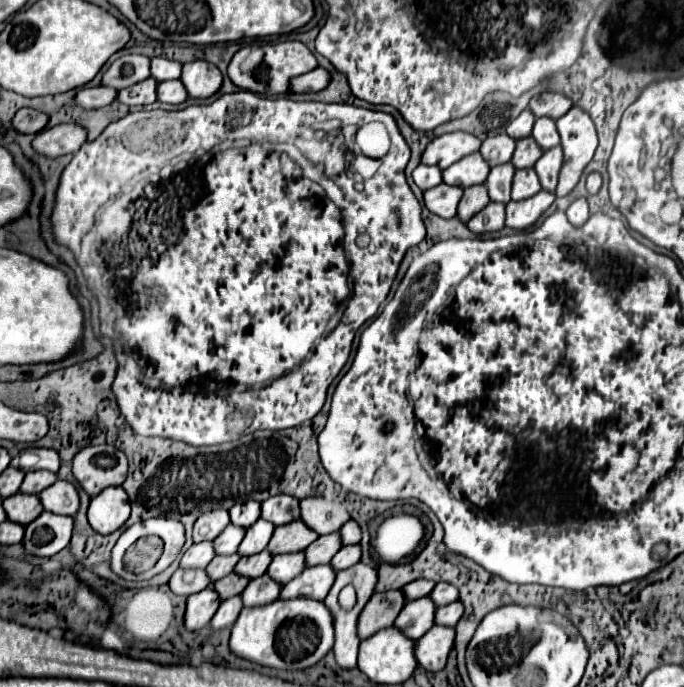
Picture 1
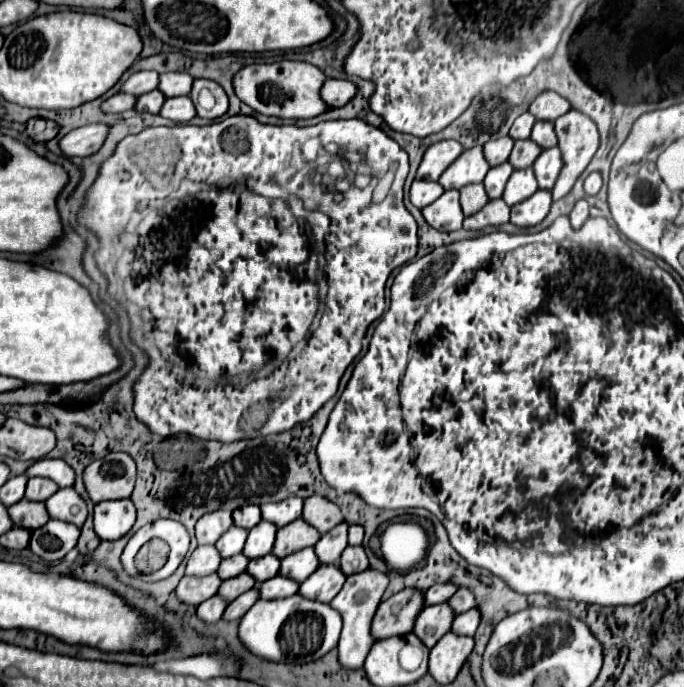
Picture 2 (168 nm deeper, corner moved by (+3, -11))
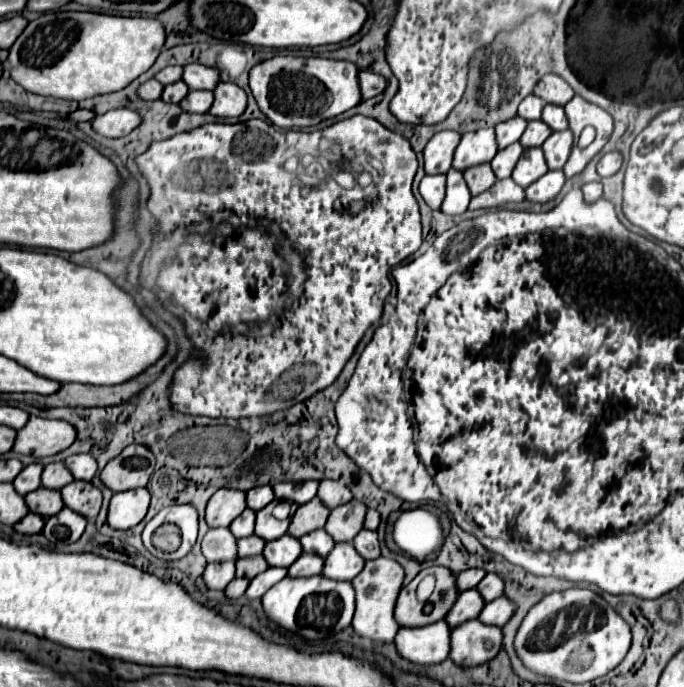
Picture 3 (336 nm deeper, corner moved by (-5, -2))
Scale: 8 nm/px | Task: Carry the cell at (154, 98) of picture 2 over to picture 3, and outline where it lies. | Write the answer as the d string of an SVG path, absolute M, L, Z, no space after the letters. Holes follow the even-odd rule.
M174 82L174 84L168 84L162 92L162 100L164 102L174 102L178 104L184 96L188 94L188 86L184 82Z

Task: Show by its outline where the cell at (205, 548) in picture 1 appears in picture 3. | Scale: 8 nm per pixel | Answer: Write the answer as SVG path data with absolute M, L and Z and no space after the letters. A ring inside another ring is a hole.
M210 528L202 540L202 554L208 562L236 560L236 538L228 528ZM216 542L216 548L210 546Z

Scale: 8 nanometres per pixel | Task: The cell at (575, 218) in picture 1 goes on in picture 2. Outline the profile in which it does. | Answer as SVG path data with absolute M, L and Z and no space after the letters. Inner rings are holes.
M580 199L570 213L572 229L580 229L586 223L586 219L588 219L588 203L586 203L586 199Z

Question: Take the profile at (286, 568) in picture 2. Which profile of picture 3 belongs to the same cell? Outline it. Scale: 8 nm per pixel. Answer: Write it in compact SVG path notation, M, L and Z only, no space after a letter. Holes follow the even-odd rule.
M316 530L310 534L304 534L304 538L300 538L304 552L312 552L312 554L320 554L322 558L326 558L326 554L334 548L334 540L330 534L326 534L326 530Z

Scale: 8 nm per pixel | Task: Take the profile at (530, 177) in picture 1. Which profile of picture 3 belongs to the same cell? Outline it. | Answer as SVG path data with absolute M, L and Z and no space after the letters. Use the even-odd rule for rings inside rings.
M532 148L532 150L524 150L524 154L520 156L512 178L516 184L520 184L522 188L530 186L534 180L538 180L540 176L544 176L548 172L546 160L544 160L544 152L542 148Z

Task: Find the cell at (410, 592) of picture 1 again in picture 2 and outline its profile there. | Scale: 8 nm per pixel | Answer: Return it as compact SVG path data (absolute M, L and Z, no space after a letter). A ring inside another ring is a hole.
M452 583L434 585L434 587L430 587L428 591L424 591L424 603L426 603L426 605L444 603L444 601L448 601L456 591L458 591L458 587L456 587L456 585L452 585Z

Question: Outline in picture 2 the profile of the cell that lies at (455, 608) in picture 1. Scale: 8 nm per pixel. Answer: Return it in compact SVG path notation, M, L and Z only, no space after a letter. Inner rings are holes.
M472 609L472 611L466 611L466 613L460 613L454 617L452 621L452 633L456 635L474 635L476 627L480 623L480 613L478 609Z

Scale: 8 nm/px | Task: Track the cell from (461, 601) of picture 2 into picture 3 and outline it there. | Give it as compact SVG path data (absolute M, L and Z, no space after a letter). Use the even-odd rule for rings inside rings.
M486 574L486 578L478 584L478 590L486 602L492 602L504 596L504 580L498 574Z

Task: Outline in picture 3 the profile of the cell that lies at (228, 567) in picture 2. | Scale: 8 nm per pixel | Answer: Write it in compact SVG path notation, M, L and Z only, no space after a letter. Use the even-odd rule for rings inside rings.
M252 534L248 538L240 538L238 540L238 556L244 558L244 556L254 556L254 554L262 554L264 550L264 538Z

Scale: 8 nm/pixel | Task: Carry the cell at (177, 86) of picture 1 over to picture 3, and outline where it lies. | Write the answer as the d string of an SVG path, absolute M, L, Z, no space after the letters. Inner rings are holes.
M190 90L188 96L180 102L180 106L188 112L198 112L198 114L204 114L210 110L214 102L214 94L212 92L198 92L198 90Z

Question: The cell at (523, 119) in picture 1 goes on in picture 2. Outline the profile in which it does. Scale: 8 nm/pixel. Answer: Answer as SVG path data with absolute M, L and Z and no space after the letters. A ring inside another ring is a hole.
M522 113L522 115L514 121L514 125L512 125L512 129L510 129L510 137L512 137L514 141L516 141L516 139L528 139L534 123L536 123L534 115Z

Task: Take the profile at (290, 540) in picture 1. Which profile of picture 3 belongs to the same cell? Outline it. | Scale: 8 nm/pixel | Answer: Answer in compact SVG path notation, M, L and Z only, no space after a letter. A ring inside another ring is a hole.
M312 498L310 502L306 502L304 506L300 506L296 510L296 514L292 516L288 534L292 534L294 538L300 538L312 530L324 528L328 514L330 514L330 510L326 506L322 506L322 502L318 498Z

